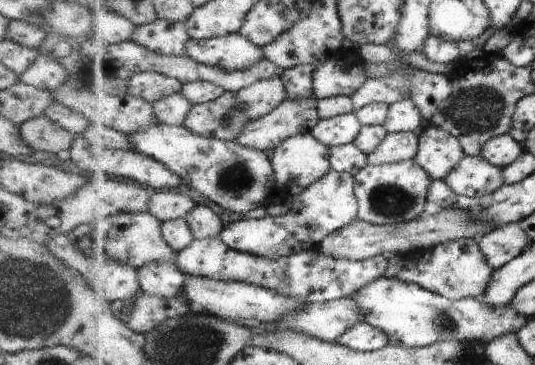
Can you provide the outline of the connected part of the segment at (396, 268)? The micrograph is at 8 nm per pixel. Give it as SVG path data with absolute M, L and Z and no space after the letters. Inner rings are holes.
M458 239L432 248L415 249L402 255L390 256L386 276L406 283L416 283L424 289L452 300L484 297L495 277L495 269L484 255L478 239Z

